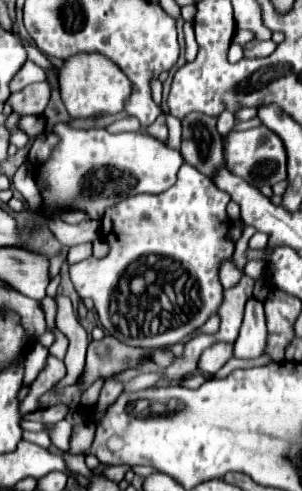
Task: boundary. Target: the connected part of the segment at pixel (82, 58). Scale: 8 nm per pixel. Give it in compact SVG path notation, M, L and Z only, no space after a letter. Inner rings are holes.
M78 52L64 60L60 74L60 94L70 118L92 118L96 114L118 114L124 110L126 94L130 94L130 80L124 72L106 56L92 52ZM64 76L64 90L62 90Z

